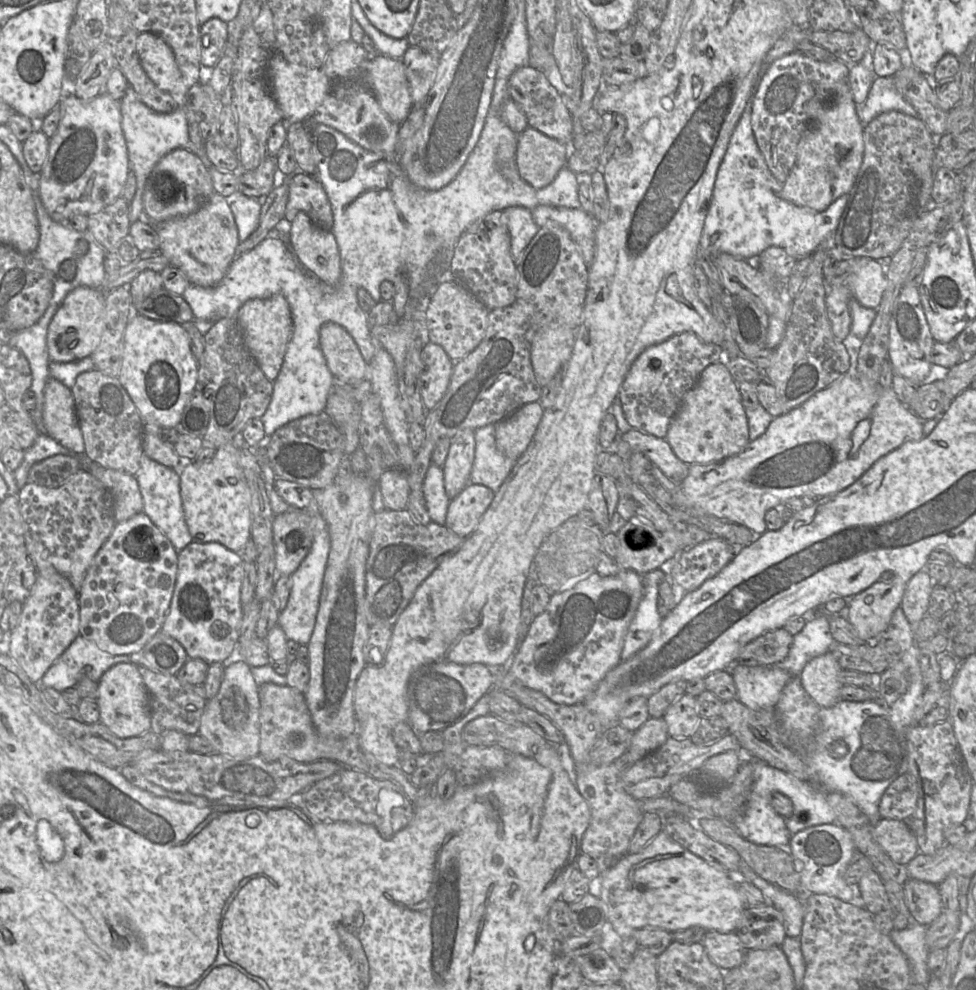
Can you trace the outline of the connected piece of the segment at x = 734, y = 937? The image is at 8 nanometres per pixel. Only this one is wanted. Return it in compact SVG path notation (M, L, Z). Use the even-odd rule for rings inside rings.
M707 931L701 943L710 960L722 971L738 967L746 954L736 932Z

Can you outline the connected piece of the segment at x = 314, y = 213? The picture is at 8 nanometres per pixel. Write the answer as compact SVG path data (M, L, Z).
M298 170L289 177L288 184L289 197L285 221L291 223L302 211L317 227L331 231L333 212L328 196L319 180Z

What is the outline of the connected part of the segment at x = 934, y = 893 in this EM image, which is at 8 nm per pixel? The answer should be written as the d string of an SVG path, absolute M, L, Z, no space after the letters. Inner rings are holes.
M907 878L903 886L911 916L918 923L929 926L942 913L942 899L938 886L912 878Z

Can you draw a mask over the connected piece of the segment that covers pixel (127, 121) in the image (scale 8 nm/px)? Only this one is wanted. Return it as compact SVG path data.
M129 85L124 97L120 101L122 116L122 131L128 149L130 170L136 177L136 192L130 204L129 219L133 223L144 218L143 194L147 178L154 166L166 154L178 148L185 148L196 153L204 165L208 167L209 159L204 147L196 147L189 138L188 121L189 112L178 107L171 113L157 113L147 107Z

